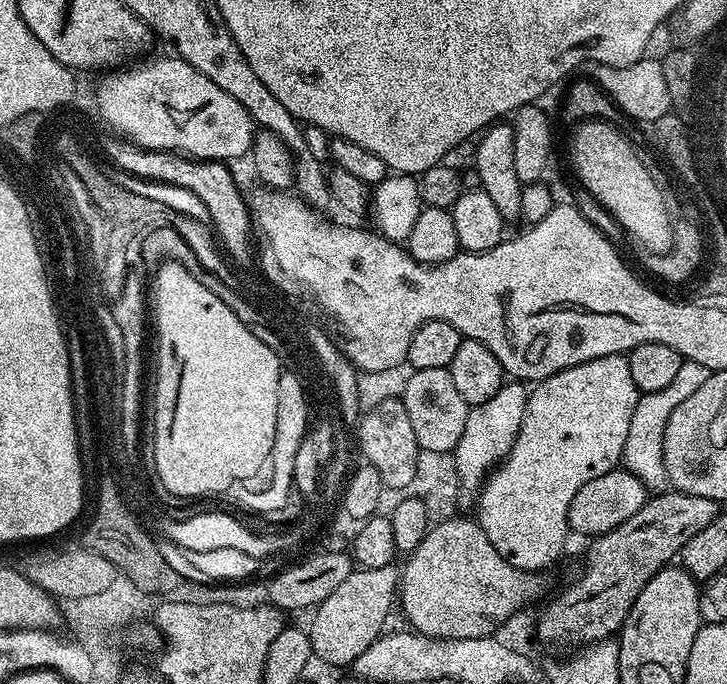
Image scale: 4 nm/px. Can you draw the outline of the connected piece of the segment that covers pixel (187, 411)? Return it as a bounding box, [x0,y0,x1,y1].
[152,262,282,498]

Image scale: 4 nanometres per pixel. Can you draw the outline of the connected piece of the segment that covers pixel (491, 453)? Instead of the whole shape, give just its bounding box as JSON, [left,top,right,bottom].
[454,382,529,493]

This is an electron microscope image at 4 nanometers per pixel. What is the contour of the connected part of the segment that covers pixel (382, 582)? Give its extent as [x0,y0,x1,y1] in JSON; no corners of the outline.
[307,563,399,667]

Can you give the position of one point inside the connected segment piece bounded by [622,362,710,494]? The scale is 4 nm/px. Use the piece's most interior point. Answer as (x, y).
(643, 456)

